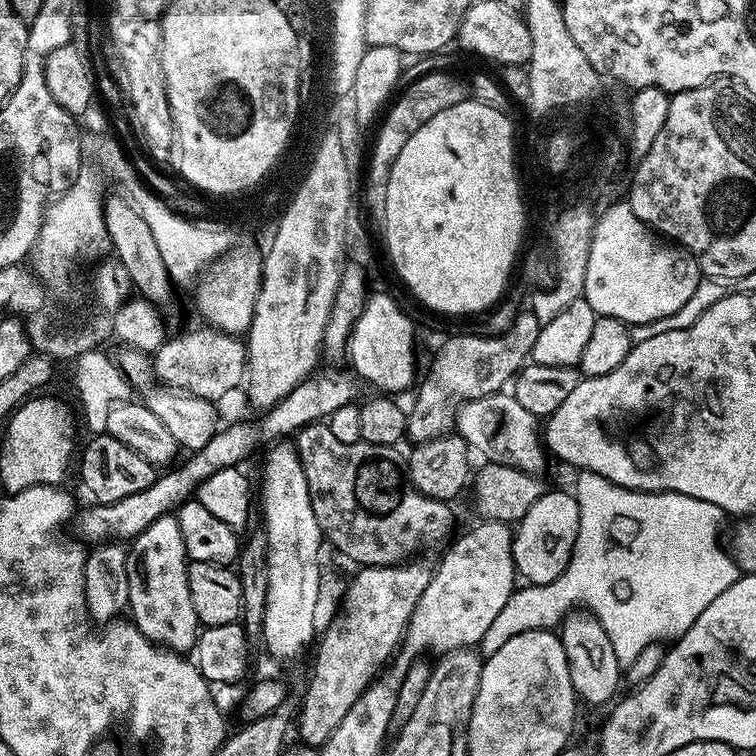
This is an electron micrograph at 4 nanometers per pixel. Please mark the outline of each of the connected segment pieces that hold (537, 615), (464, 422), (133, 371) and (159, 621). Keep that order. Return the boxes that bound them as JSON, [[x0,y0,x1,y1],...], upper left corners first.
[[478,470,742,666],[455,391,546,473],[114,347,217,453],[126,514,202,654]]

